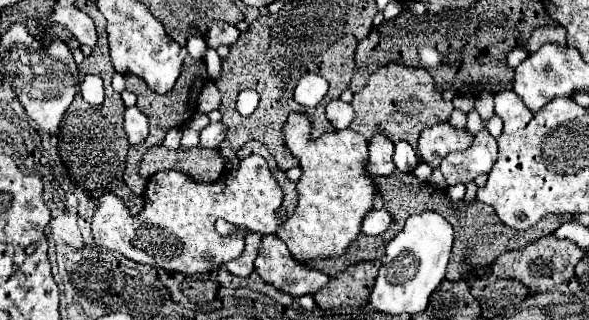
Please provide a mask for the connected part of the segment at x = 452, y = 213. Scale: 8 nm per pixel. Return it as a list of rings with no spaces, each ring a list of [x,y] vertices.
[[[395,170],[391,176],[373,176],[373,182],[377,186],[377,192],[383,196],[385,202],[397,202],[389,196],[399,196],[399,192],[405,192],[409,196],[421,196],[421,202],[415,202],[415,208],[417,212],[423,212],[423,210],[435,210],[439,214],[443,214],[447,218],[447,222],[453,226],[455,230],[455,242],[453,242],[453,252],[451,252],[451,260],[449,260],[449,266],[447,266],[447,278],[449,280],[459,280],[465,276],[463,272],[463,264],[469,262],[469,268],[475,268],[475,266],[487,266],[491,264],[499,254],[503,252],[509,252],[509,250],[517,250],[517,248],[525,248],[527,244],[535,242],[537,238],[541,236],[547,236],[551,234],[553,230],[557,230],[563,222],[571,222],[573,216],[567,214],[567,216],[555,216],[555,214],[549,214],[545,218],[541,218],[541,222],[537,222],[533,228],[529,230],[513,230],[509,226],[505,226],[497,214],[493,214],[493,208],[491,206],[485,206],[483,202],[475,202],[475,204],[465,204],[463,200],[453,204],[447,200],[447,192],[445,190],[435,190],[429,186],[429,182],[421,182],[413,176],[413,172],[399,172]]]

